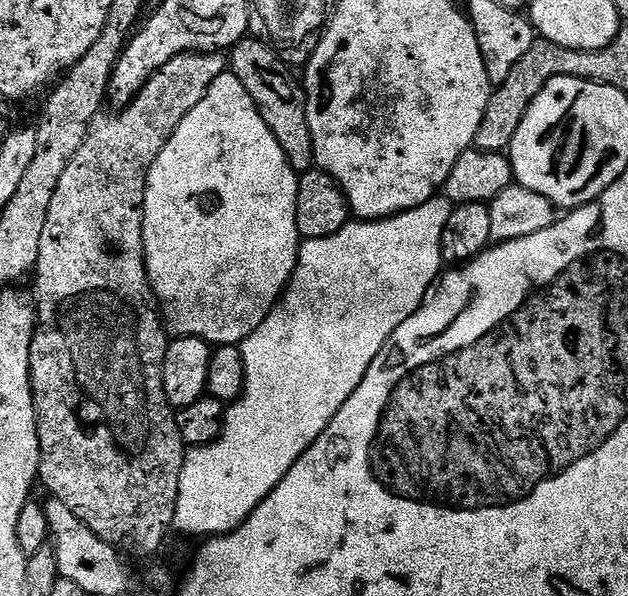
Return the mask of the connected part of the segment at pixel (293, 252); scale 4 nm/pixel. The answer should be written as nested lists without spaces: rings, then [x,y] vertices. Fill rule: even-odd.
[[[224,73],[209,85],[205,97],[177,125],[173,137],[161,149],[157,161],[147,178],[147,192],[143,202],[143,259],[147,263],[147,282],[150,283],[154,298],[161,308],[162,318],[166,326],[176,336],[197,337],[212,345],[239,345],[250,337],[267,319],[267,314],[275,307],[291,282],[295,266],[299,264],[299,230],[295,214],[297,213],[297,189],[299,175],[285,161],[285,153],[281,153],[281,145],[277,145],[277,137],[269,133],[269,125],[261,117],[257,105],[253,105],[253,97],[245,93],[245,85],[237,81],[237,77]]]

